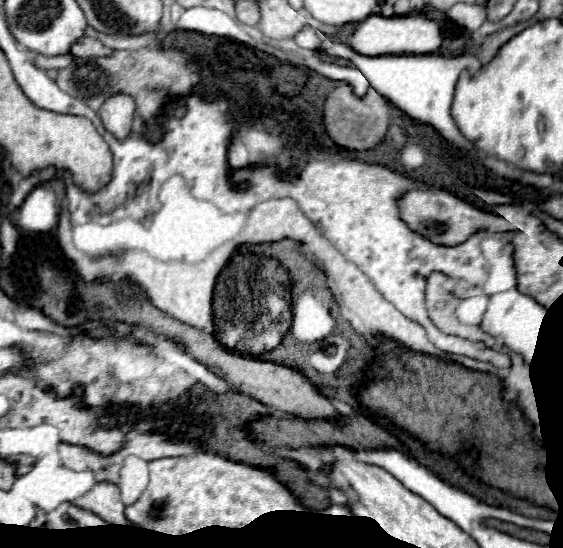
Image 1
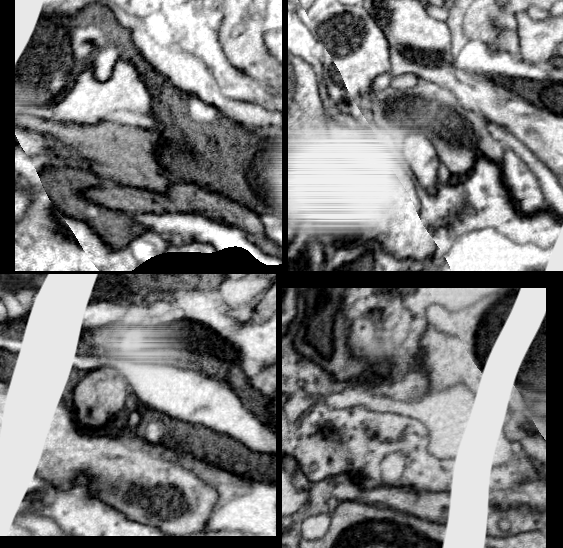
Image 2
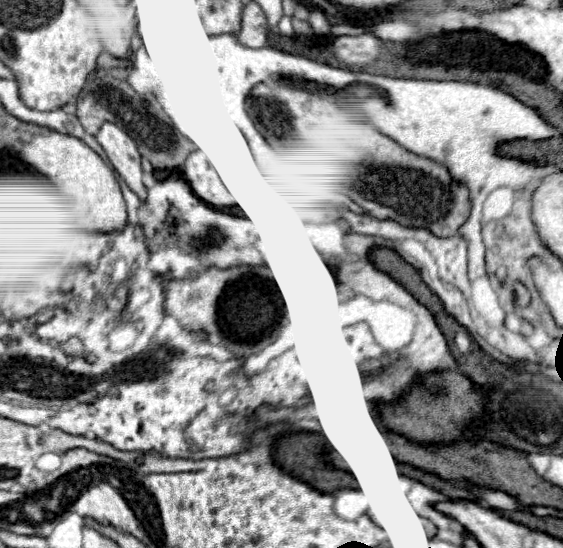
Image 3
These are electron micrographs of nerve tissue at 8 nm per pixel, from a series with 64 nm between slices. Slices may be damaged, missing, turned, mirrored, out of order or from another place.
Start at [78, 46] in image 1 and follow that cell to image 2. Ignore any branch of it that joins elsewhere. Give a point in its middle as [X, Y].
[402, 82]

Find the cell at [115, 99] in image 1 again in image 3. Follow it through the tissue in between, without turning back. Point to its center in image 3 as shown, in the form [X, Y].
[125, 157]

